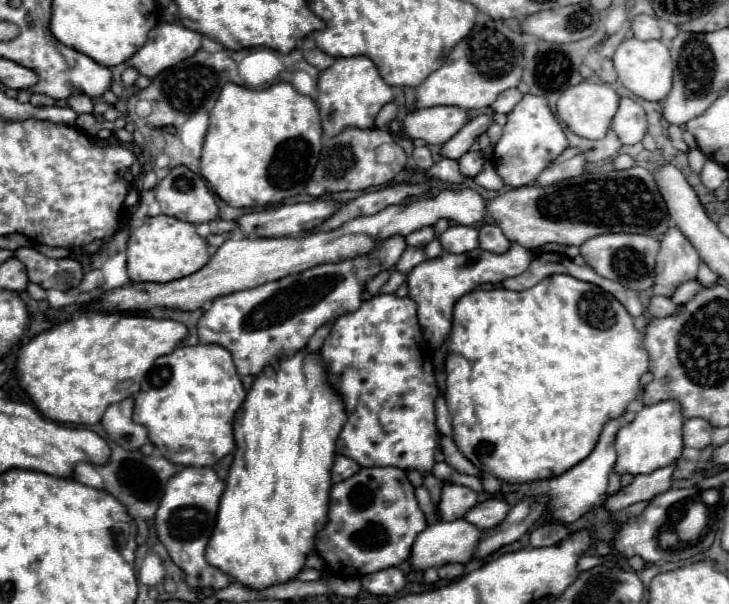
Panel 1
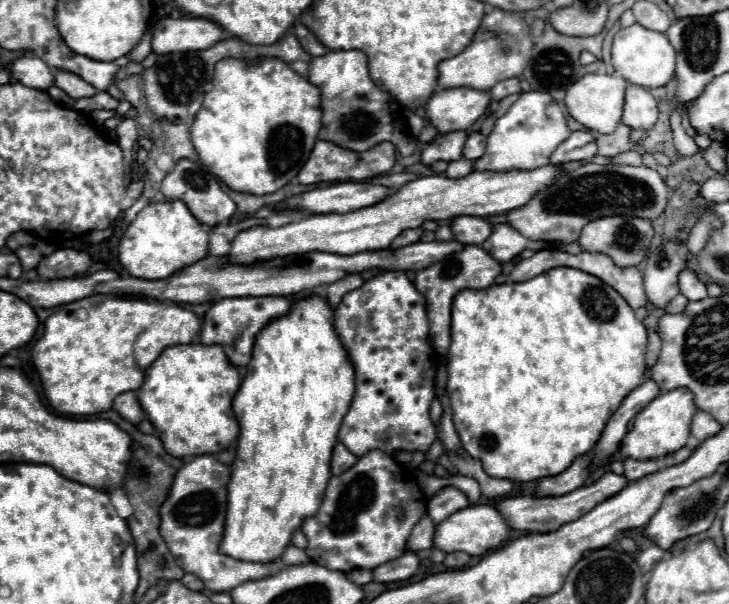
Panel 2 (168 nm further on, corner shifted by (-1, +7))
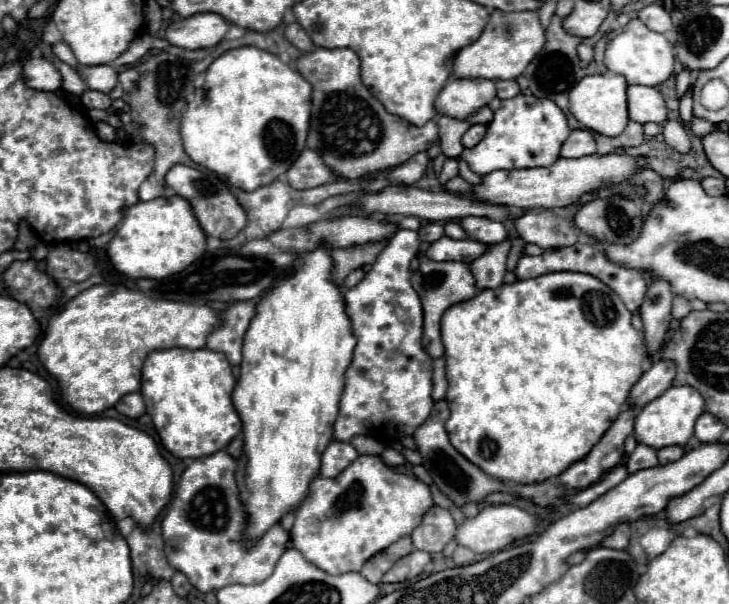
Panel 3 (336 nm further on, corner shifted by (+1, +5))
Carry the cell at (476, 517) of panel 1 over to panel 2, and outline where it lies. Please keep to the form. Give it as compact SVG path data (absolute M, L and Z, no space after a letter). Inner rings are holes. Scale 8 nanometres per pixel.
M606 472L602 478L598 478L592 484L586 484L574 492L562 494L562 496L510 496L510 498L502 498L500 502L496 502L496 508L504 514L506 522L510 528L514 530L528 530L528 532L552 532L558 526L572 522L576 518L580 518L584 512L592 510L596 504L600 504L602 500L606 500L608 496L614 496L616 492L620 492L624 486L628 484L628 480L624 476L618 476L614 472Z

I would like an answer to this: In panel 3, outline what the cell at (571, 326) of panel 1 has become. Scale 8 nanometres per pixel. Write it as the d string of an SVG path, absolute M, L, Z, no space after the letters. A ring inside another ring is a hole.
M550 272L532 280L516 280L514 284L504 284L496 290L480 290L474 298L466 302L458 302L444 312L442 318L442 342L446 346L446 402L450 406L450 418L446 420L446 432L450 436L452 446L464 454L470 462L482 468L486 474L514 484L534 484L560 476L572 462L584 458L592 446L604 436L604 432L612 426L614 418L622 412L628 402L628 394L632 386L642 376L642 362L646 358L646 342L644 334L634 330L632 312L626 310L624 302L610 290L604 282L590 274L578 272Z

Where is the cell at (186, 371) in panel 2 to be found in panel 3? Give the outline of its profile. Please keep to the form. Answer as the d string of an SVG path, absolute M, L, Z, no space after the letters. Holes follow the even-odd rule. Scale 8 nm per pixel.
M156 350L142 368L142 398L164 448L176 458L200 458L224 450L242 432L242 422L232 406L234 376L222 352L200 350Z

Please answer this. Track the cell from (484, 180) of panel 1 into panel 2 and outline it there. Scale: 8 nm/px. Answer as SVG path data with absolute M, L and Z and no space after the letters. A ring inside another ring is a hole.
M460 158L460 160L448 164L446 176L448 176L448 178L464 178L464 176L470 174L472 170L474 170L474 168L472 168L472 162L466 160L466 158Z

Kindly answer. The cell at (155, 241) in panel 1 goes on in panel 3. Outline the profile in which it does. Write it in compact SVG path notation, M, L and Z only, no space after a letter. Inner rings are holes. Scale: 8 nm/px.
M180 196L138 202L124 210L116 236L108 244L114 268L128 278L166 278L186 270L206 252L206 234L192 214L190 204Z

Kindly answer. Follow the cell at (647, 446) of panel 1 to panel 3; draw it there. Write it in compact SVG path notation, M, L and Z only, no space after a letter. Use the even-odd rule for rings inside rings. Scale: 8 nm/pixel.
M670 386L662 396L654 398L650 404L638 410L638 416L634 420L634 434L640 444L646 444L654 450L666 448L666 446L684 446L692 432L696 418L704 412L704 400L692 386Z

